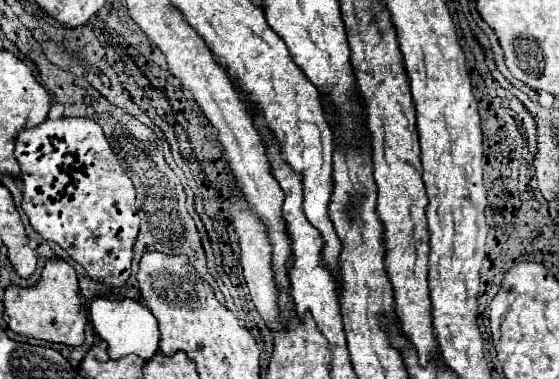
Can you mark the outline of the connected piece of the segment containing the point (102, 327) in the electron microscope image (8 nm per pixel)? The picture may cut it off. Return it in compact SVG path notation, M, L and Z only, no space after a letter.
M96 297L90 303L90 321L94 325L94 331L100 335L100 339L108 343L110 359L120 359L134 353L144 361L150 361L158 351L158 341L160 341L158 323L150 313L150 309L138 301L132 301L132 299L110 301L110 299Z

